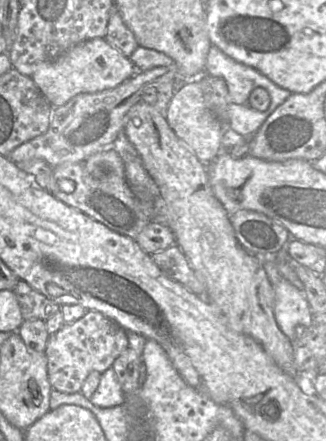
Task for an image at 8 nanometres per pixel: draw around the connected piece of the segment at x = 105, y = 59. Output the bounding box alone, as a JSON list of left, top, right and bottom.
[31,38,137,108]

